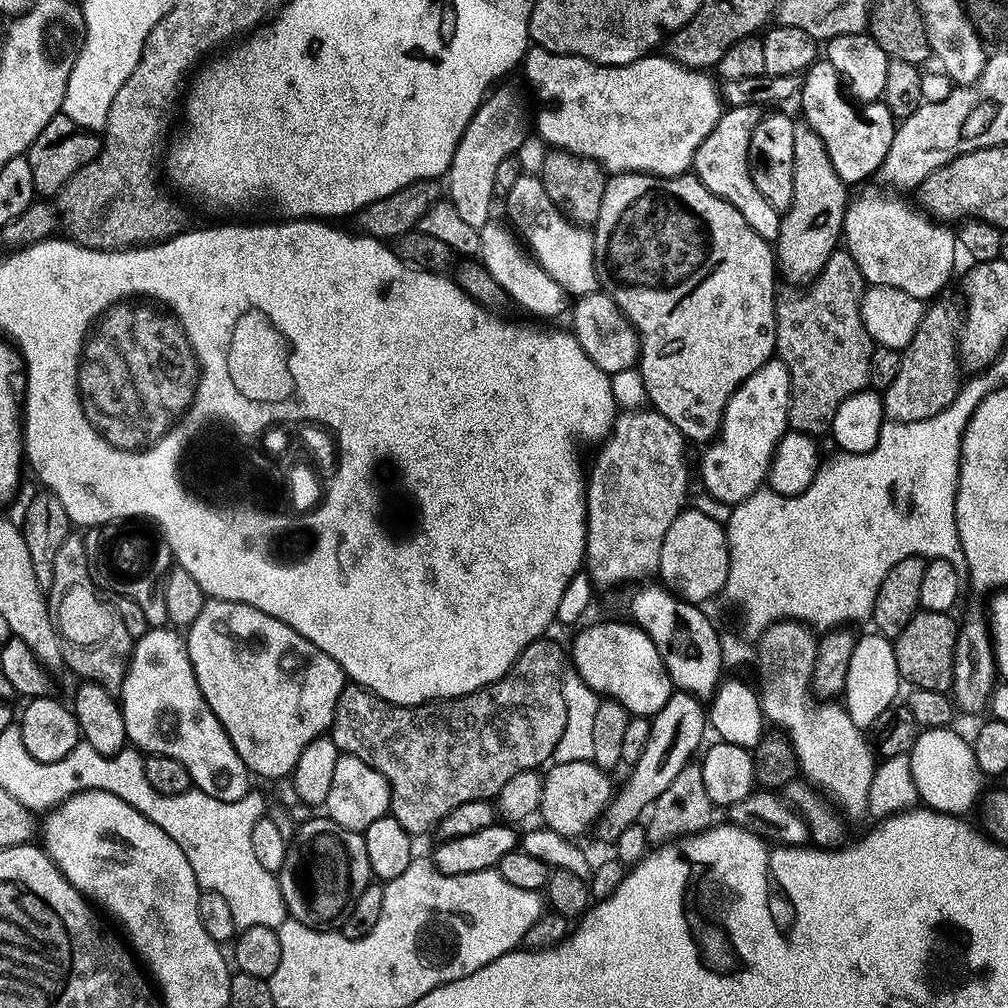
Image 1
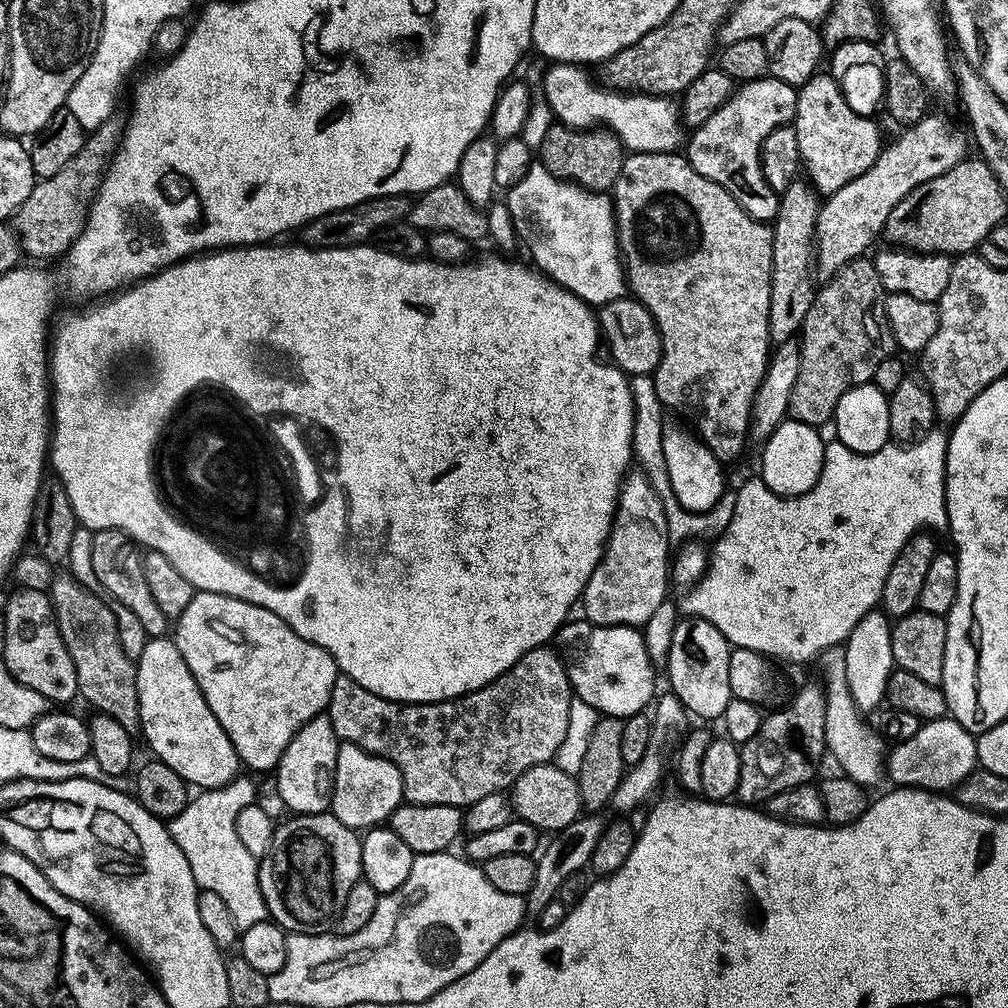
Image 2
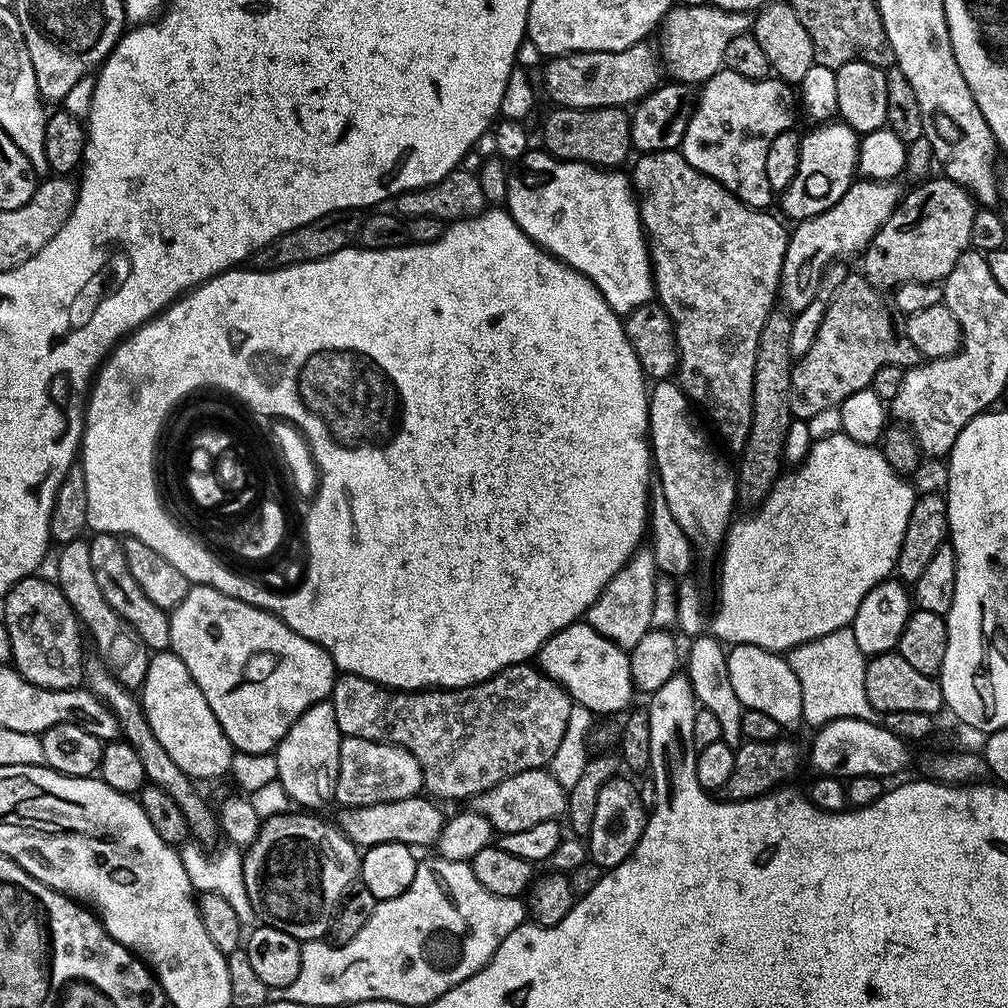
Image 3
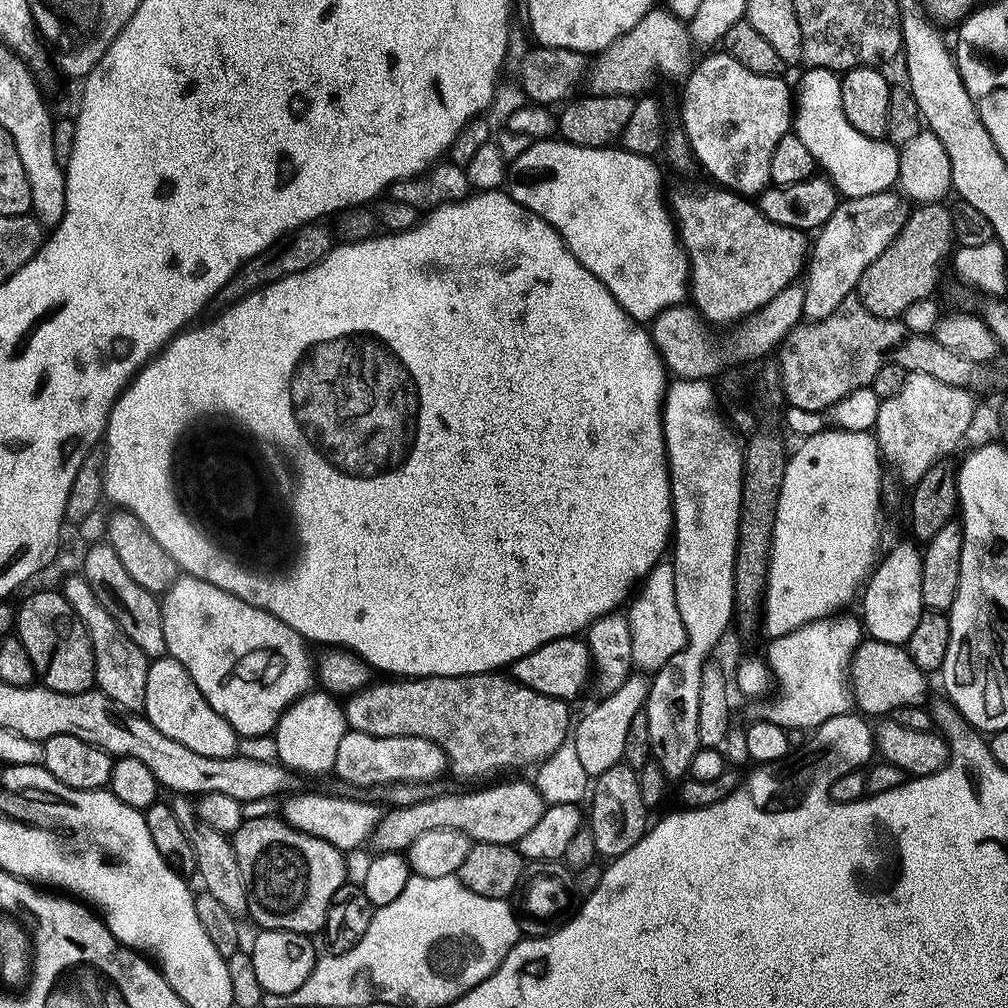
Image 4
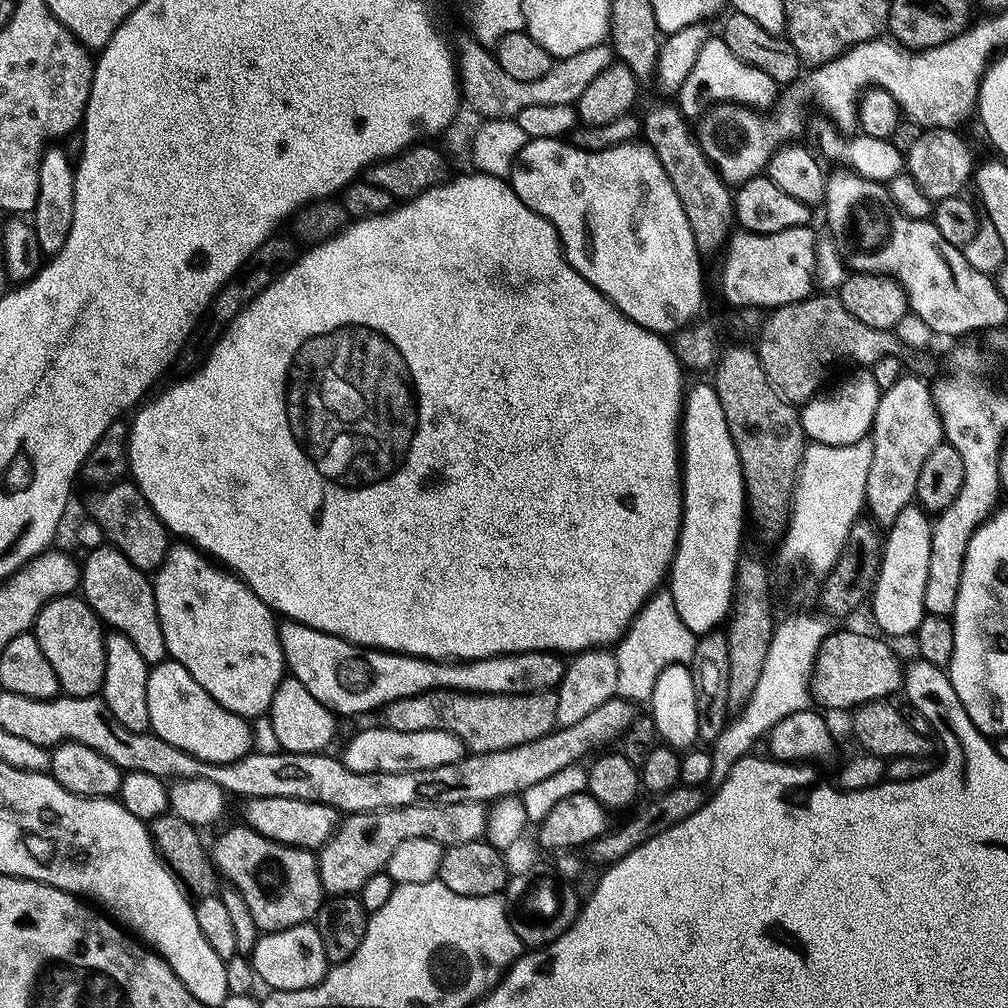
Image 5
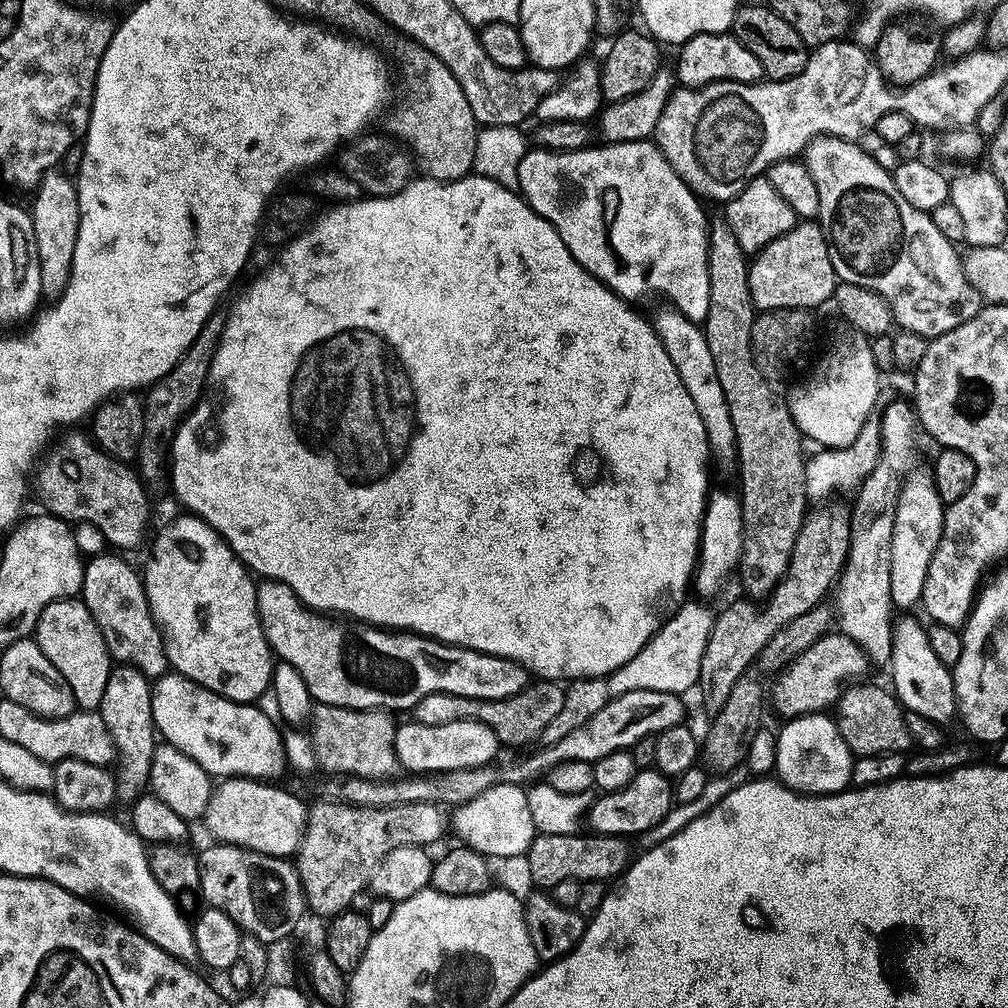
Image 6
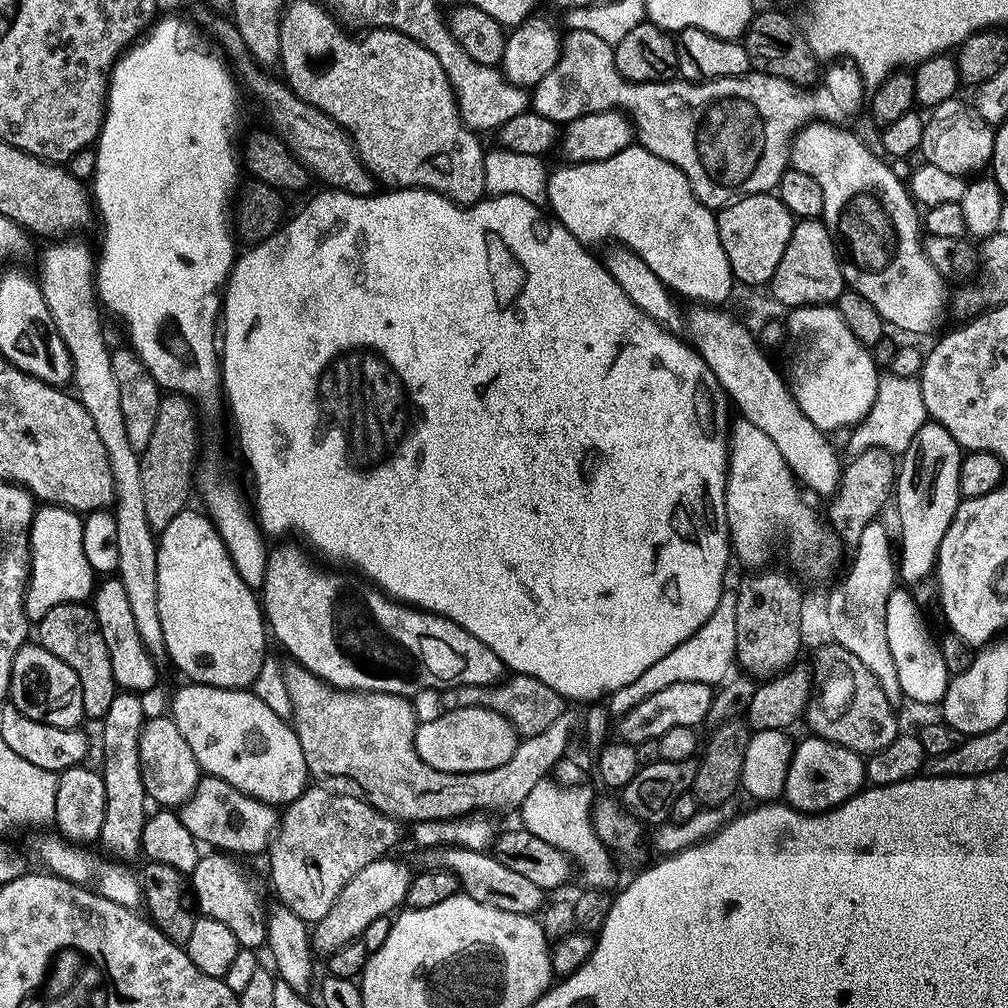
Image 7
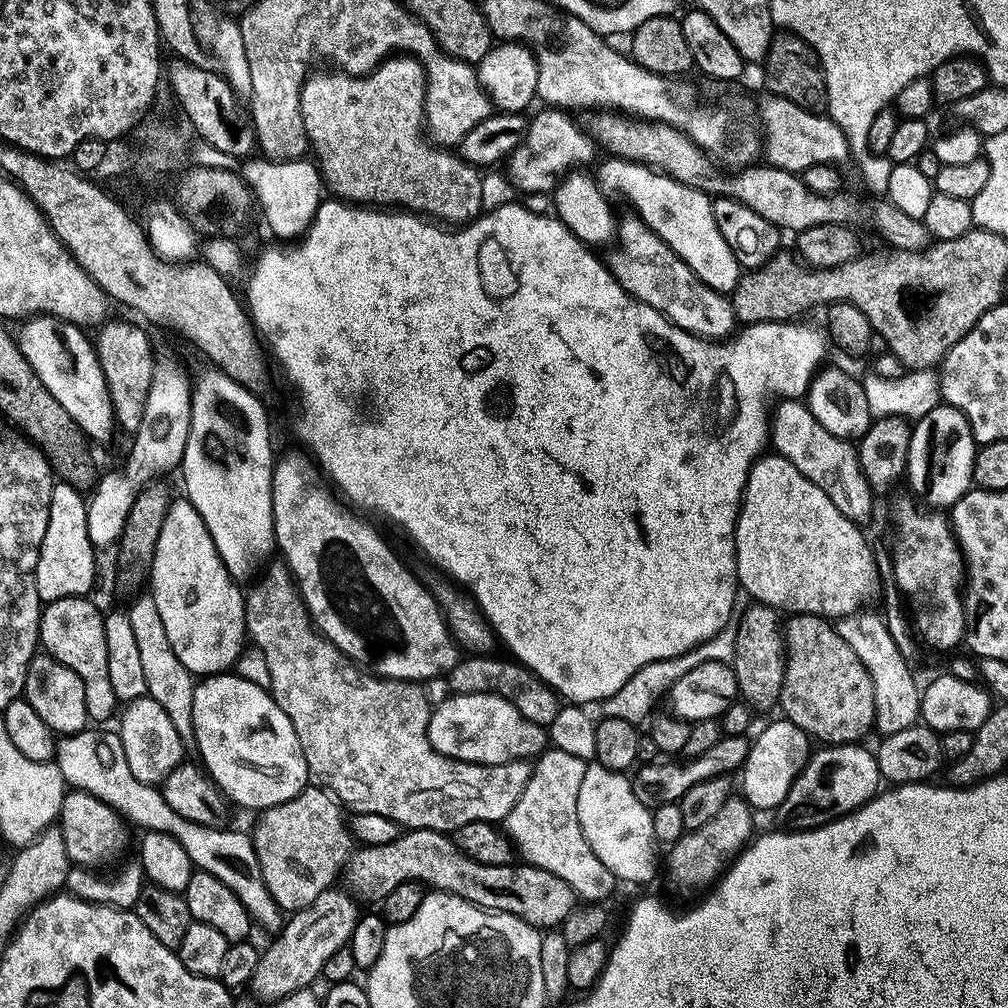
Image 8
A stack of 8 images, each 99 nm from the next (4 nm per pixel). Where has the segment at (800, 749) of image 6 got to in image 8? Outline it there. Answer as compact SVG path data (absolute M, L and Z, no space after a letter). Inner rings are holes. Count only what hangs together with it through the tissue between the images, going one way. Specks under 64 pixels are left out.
M859 743L831 745L813 751L804 768L795 778L791 788L787 792L786 798L776 809L776 815L778 815L778 820L781 823L779 825L789 831L808 831L820 828L832 820L851 815L861 805L877 795L882 784L882 779L876 755L870 748L868 750L864 746Z

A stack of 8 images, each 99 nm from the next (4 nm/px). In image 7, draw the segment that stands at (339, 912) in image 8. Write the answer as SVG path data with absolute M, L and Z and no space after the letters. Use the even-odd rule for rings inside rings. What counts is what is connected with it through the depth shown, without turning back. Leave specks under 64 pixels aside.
M381 858L364 866L342 888L330 910L313 925L310 934L311 947L317 953L320 951L321 954L327 954L340 949L342 945L361 937L375 918L395 913L404 904L413 873L408 872L406 865L391 860Z

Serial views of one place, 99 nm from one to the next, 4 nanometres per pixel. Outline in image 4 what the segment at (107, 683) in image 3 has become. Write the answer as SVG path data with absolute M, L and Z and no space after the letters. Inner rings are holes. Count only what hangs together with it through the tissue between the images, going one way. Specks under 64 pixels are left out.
M179 794L171 797L170 803L174 810L174 818L178 818L178 826L182 826L182 834L190 842L190 850L194 850L196 859L196 876L201 880L203 891L214 894L226 910L237 918L248 916L248 895L242 882L242 870L238 870L238 858L234 858L231 839L225 833L214 830L214 826L202 822L197 801L191 796Z

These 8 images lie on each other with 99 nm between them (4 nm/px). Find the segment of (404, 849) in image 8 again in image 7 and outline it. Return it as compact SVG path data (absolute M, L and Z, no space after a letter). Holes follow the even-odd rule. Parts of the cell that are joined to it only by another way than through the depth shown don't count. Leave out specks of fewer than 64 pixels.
M453 846L445 847L440 853L439 867L453 872L463 895L474 898L474 902L482 902L491 908L523 916L539 913L545 907L545 889L534 886L534 882L529 882L527 878L522 878L522 874L510 870L510 866L502 866L502 862L498 862L495 855L487 851Z

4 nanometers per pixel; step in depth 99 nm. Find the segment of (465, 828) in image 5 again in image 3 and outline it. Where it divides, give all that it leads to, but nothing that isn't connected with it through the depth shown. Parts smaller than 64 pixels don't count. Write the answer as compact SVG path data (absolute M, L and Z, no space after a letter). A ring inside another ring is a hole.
M542 768L514 774L514 778L498 782L498 786L472 797L470 801L471 811L484 815L500 834L530 830L530 826L538 826L538 822L559 821L565 815L567 806L567 791L553 778L551 772Z

